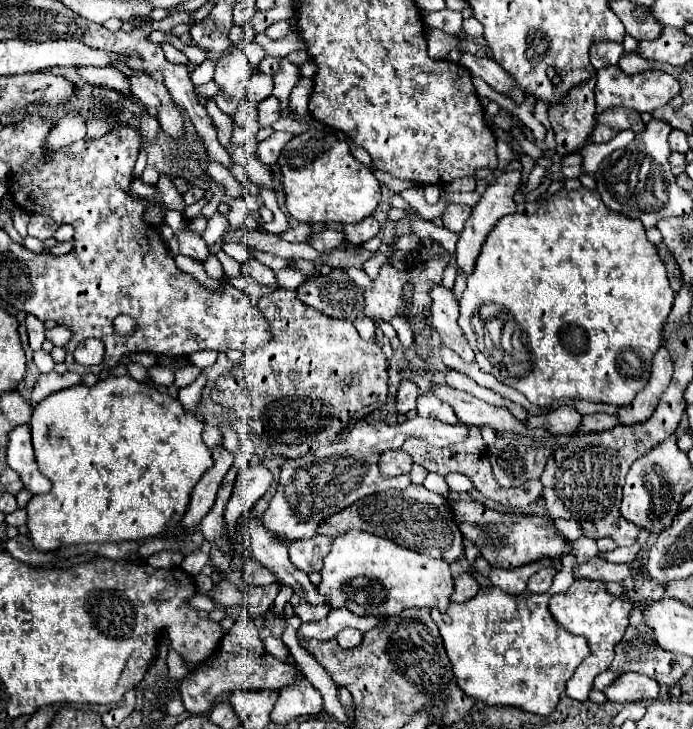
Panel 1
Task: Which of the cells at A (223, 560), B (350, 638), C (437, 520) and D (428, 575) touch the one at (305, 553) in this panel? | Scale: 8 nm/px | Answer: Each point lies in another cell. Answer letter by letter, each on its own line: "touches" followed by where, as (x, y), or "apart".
A: apart
B: apart
C: touches (325, 535)
D: touches (326, 554)

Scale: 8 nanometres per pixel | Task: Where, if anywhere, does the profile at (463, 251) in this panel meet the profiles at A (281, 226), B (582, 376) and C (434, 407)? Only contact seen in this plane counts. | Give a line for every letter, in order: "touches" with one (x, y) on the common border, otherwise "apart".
A: apart
B: touches (485, 239)
C: apart

